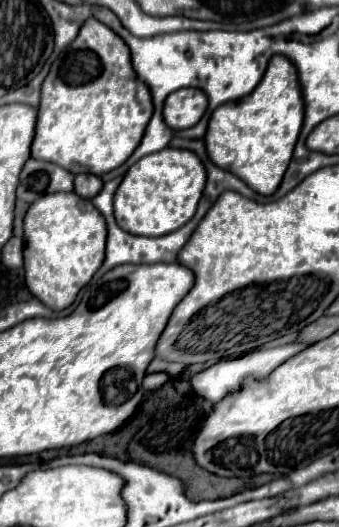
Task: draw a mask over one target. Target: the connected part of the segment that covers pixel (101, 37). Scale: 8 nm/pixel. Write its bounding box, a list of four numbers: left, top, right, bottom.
[31,18,153,176]

